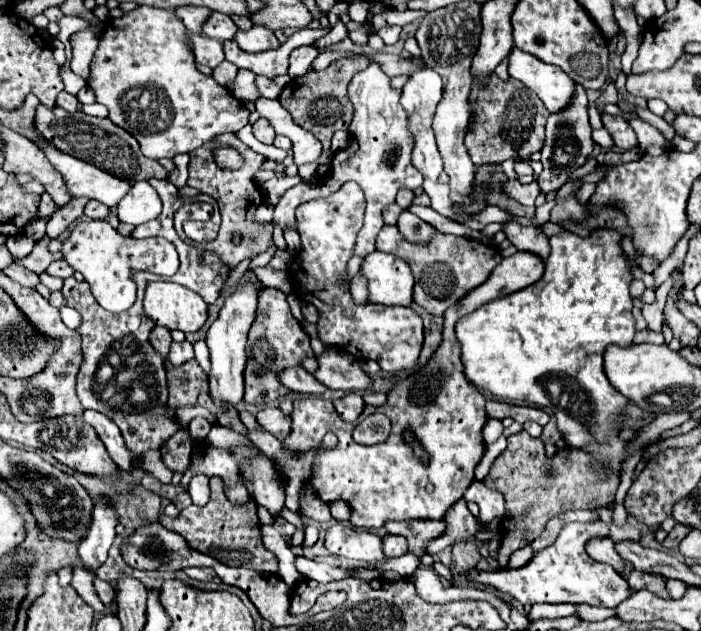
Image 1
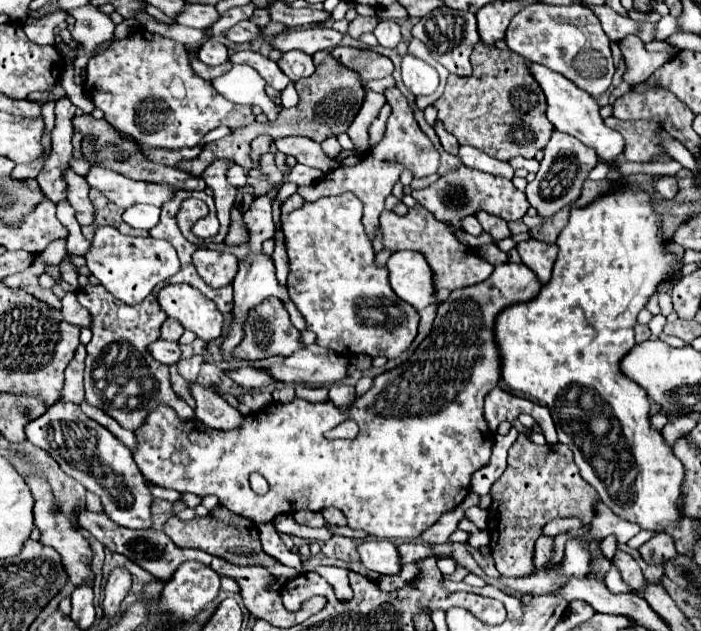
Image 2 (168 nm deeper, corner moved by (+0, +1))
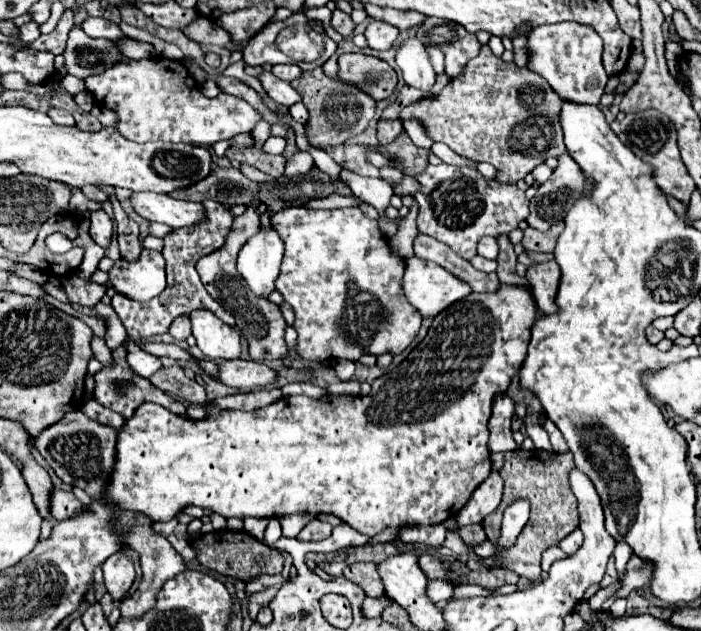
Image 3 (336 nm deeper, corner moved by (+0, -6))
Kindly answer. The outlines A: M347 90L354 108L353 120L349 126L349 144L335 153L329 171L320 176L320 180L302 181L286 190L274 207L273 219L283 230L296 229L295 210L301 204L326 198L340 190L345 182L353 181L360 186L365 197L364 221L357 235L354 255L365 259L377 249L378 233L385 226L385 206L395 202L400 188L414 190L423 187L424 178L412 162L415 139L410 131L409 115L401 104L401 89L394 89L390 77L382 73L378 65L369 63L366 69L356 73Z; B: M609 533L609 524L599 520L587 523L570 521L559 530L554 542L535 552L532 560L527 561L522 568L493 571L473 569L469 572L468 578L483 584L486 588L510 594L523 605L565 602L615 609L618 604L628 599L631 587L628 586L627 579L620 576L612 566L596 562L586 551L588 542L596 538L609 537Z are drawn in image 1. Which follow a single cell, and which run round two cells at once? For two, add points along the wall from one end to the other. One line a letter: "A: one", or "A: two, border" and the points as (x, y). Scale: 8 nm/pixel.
A: one
B: one

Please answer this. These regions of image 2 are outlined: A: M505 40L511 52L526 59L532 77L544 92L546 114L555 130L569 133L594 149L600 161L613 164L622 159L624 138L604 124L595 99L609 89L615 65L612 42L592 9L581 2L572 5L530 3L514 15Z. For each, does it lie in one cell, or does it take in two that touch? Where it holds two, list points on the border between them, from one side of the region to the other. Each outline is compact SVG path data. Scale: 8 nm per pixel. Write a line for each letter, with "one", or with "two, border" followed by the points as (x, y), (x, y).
A: two, border (527, 62), (543, 64), (555, 72), (560, 72), (594, 98)

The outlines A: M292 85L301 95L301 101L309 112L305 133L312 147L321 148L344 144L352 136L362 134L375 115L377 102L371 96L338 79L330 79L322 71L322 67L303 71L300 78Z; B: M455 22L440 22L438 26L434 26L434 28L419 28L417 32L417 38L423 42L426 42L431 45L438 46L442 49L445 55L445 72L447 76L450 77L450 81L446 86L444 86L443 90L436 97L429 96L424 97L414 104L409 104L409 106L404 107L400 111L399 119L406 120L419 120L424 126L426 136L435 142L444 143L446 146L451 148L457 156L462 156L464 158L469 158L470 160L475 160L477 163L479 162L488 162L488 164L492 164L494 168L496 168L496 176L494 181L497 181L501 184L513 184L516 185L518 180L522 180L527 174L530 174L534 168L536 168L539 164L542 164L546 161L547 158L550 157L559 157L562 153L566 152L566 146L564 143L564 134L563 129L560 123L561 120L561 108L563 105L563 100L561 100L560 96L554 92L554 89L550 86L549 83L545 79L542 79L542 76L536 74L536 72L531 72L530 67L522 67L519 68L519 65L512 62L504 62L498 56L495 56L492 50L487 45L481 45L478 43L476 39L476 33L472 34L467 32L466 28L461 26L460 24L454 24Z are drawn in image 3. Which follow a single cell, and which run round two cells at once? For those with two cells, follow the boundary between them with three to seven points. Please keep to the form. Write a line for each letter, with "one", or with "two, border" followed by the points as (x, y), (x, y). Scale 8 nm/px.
A: one
B: two, border (481, 45), (479, 51), (451, 79)

